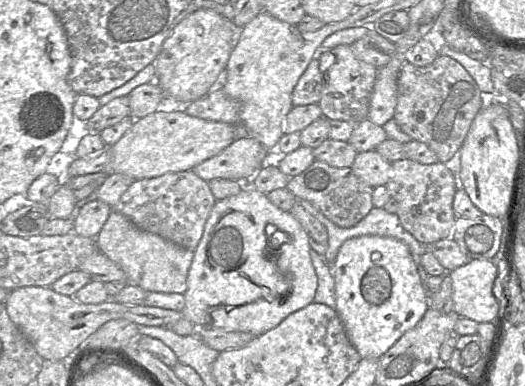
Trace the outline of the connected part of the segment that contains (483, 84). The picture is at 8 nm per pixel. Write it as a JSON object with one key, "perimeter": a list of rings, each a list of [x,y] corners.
{"perimeter":[[[447,44],[440,49],[435,48],[435,50],[438,56],[448,56],[457,61],[474,79],[480,91],[486,94],[488,100],[496,98],[489,65],[484,65],[481,61],[474,60],[463,53],[454,51]]]}

